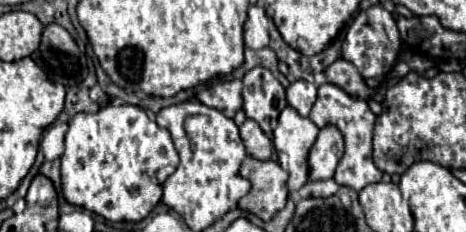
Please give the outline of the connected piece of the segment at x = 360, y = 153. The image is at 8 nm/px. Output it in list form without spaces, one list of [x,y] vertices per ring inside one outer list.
[[[325,83],[319,87],[319,95],[317,101],[311,109],[309,119],[317,125],[317,127],[325,127],[329,123],[337,125],[345,137],[345,153],[339,161],[339,167],[335,171],[335,181],[339,185],[351,187],[355,191],[361,191],[363,187],[381,181],[381,171],[375,167],[373,163],[373,155],[371,155],[371,139],[373,139],[373,127],[375,127],[375,113],[369,109],[367,101],[361,97],[353,97],[349,93],[345,93],[341,87],[333,85],[333,83]]]

